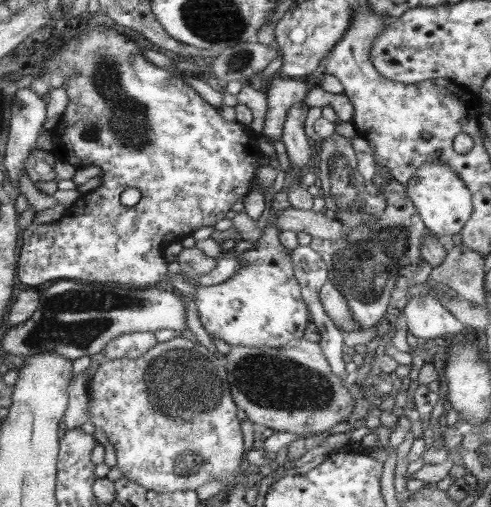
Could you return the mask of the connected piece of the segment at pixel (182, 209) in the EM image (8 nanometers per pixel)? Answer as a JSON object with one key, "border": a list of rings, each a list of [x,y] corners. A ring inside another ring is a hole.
{"border":[[[99,25],[95,26],[95,28],[91,28],[89,32],[83,32],[83,34],[79,34],[79,36],[74,36],[73,38],[71,38],[71,40],[66,41],[65,44],[63,44],[63,46],[59,48],[59,50],[53,52],[53,55],[49,55],[49,58],[45,60],[45,67],[41,68],[41,72],[39,72],[39,77],[48,81],[53,74],[59,74],[63,77],[63,80],[65,82],[63,82],[62,88],[67,91],[69,102],[56,127],[53,128],[51,132],[49,132],[49,135],[52,137],[53,140],[53,146],[49,150],[49,152],[51,152],[51,154],[55,156],[57,161],[67,162],[69,164],[72,164],[73,166],[76,166],[77,168],[83,166],[91,166],[91,164],[95,166],[100,166],[101,172],[99,174],[99,177],[101,177],[101,185],[93,190],[83,193],[80,198],[78,198],[73,203],[73,205],[68,210],[66,210],[60,220],[49,224],[35,224],[32,222],[32,224],[29,224],[29,226],[27,226],[27,229],[24,230],[23,234],[20,234],[20,245],[23,246],[23,248],[22,256],[19,257],[19,280],[23,282],[25,287],[36,288],[39,290],[44,286],[37,286],[37,284],[43,284],[45,280],[51,283],[51,280],[61,281],[67,279],[80,282],[112,283],[117,284],[118,286],[123,286],[127,289],[146,289],[149,287],[155,287],[157,286],[157,282],[161,282],[161,280],[165,278],[165,272],[167,272],[167,268],[165,268],[165,260],[163,260],[163,246],[165,246],[165,244],[169,245],[170,243],[175,242],[175,240],[182,240],[186,237],[191,237],[193,234],[193,230],[197,230],[197,228],[201,228],[201,226],[213,226],[215,222],[219,222],[219,220],[225,219],[227,210],[231,208],[231,204],[233,204],[233,202],[237,202],[237,200],[241,200],[241,198],[245,198],[245,194],[248,194],[249,191],[251,191],[251,184],[254,184],[255,180],[253,176],[255,176],[255,172],[257,172],[257,160],[259,160],[259,158],[263,156],[263,154],[261,154],[261,150],[259,150],[259,146],[257,146],[257,136],[255,136],[255,132],[253,130],[250,130],[248,126],[245,126],[237,122],[236,120],[223,120],[223,118],[221,118],[221,114],[219,114],[219,110],[217,110],[217,108],[213,108],[213,106],[211,106],[211,104],[209,104],[206,100],[203,100],[203,98],[201,98],[201,96],[199,96],[199,94],[197,94],[197,92],[195,92],[195,90],[193,90],[193,88],[191,88],[189,84],[186,84],[183,80],[178,80],[174,75],[167,73],[165,68],[159,68],[156,64],[151,63],[151,61],[149,61],[149,59],[147,59],[147,57],[143,56],[143,54],[141,53],[141,45],[135,42],[132,37],[125,36],[125,33],[119,34],[119,32],[115,32],[115,29],[107,29]],[[127,188],[137,188],[137,190],[140,190],[140,192],[142,193],[141,200],[132,207],[124,206],[121,201],[119,201],[119,196],[121,196],[121,192],[127,190]]]}

